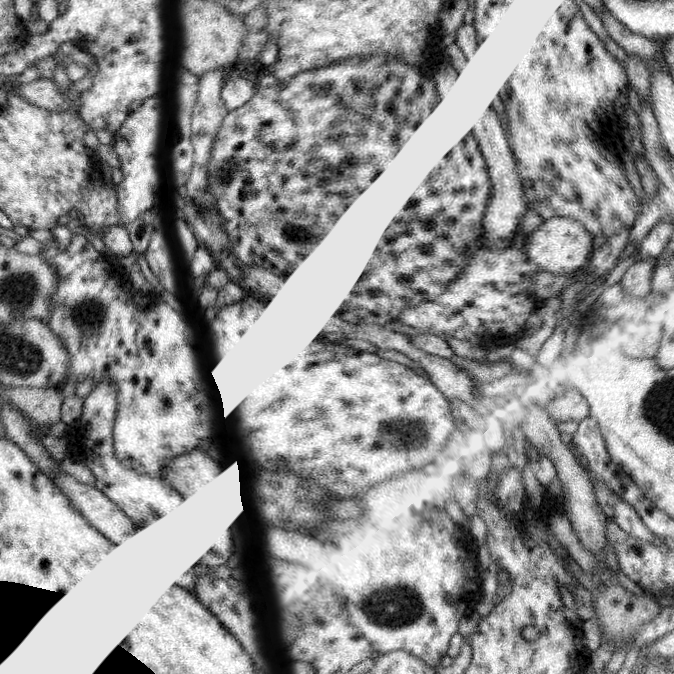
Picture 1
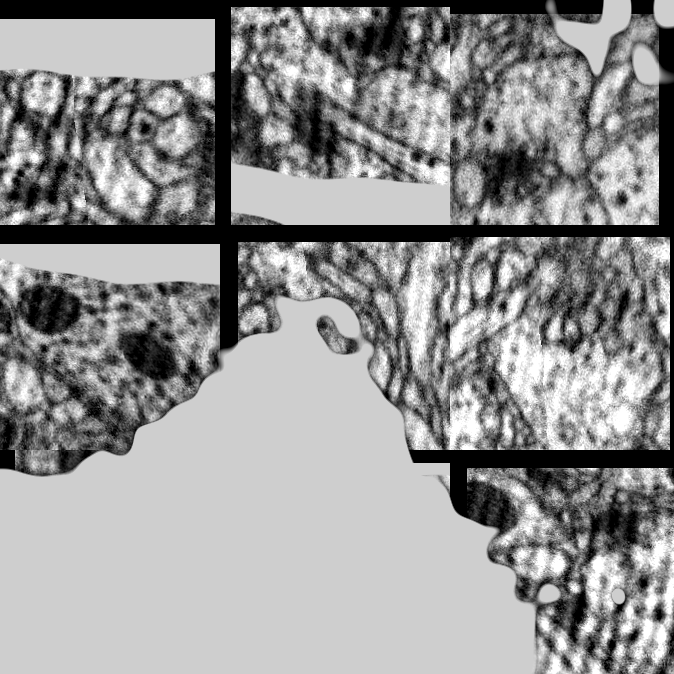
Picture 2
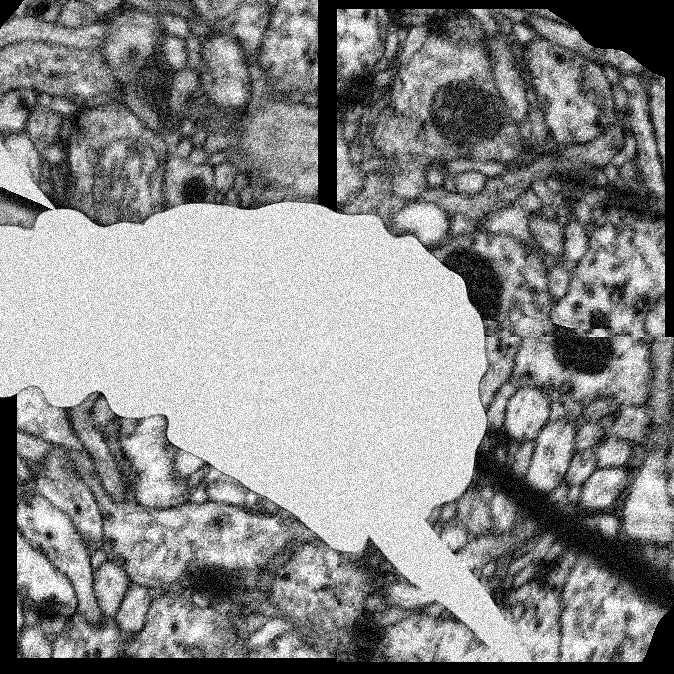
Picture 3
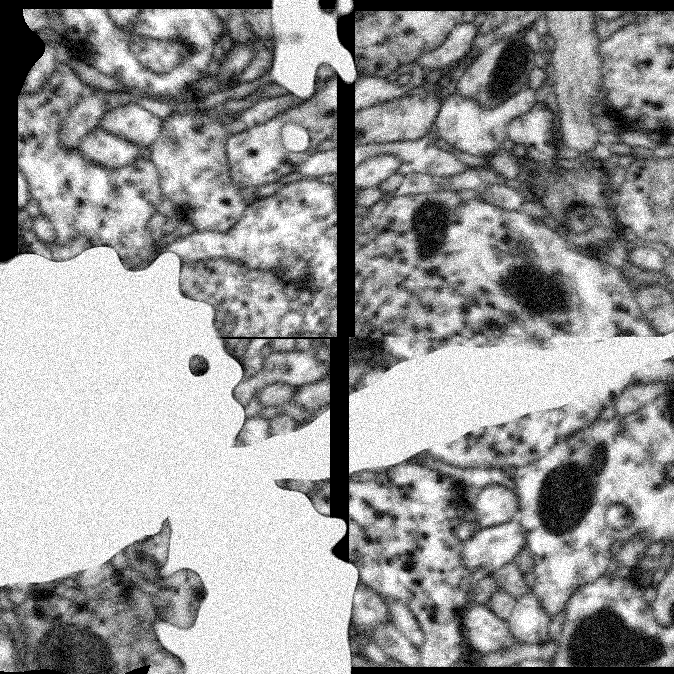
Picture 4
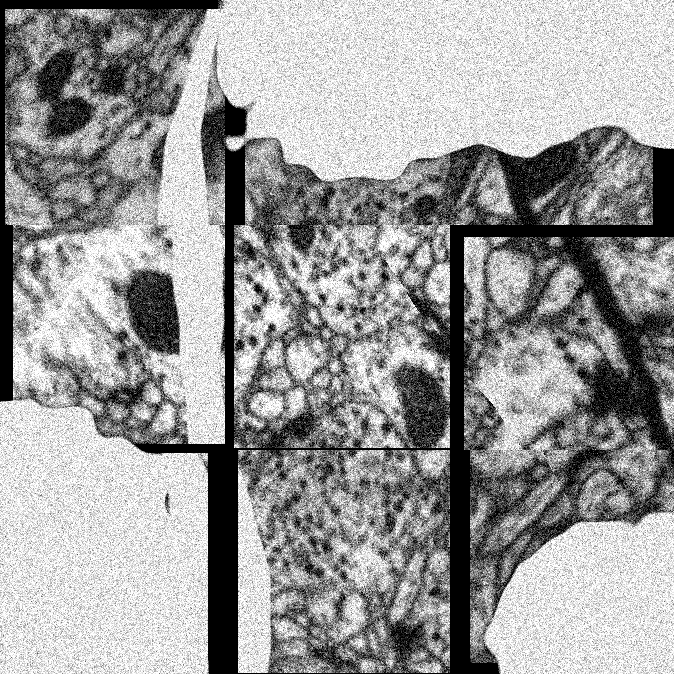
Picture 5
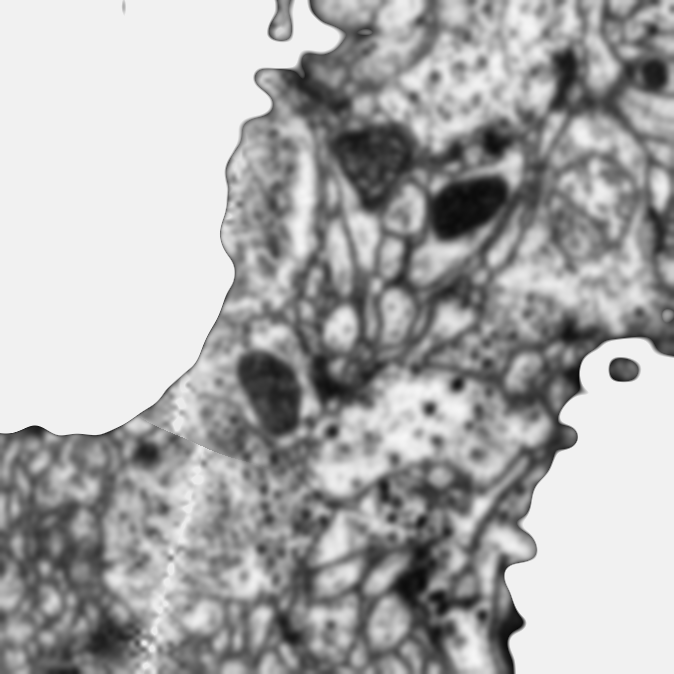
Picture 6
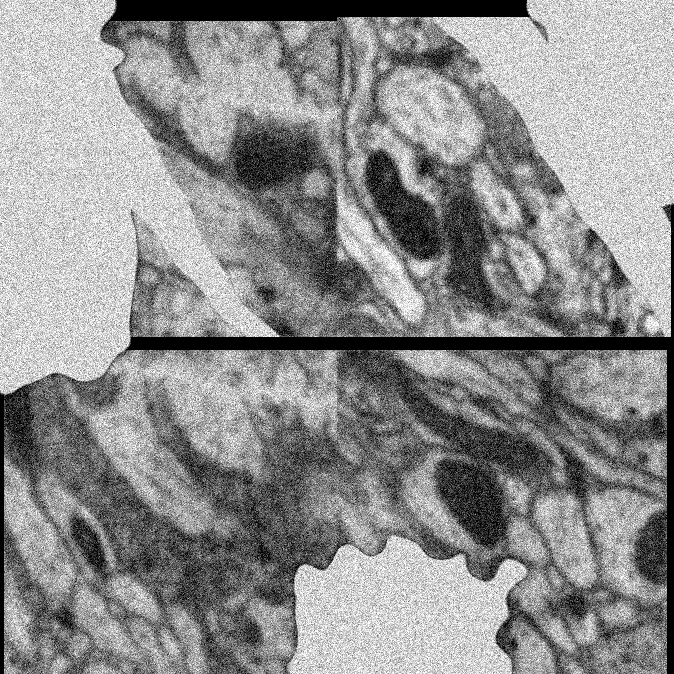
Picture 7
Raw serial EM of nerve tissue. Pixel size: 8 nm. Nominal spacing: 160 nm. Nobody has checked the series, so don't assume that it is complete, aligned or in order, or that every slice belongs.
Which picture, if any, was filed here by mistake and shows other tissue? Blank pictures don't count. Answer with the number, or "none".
7

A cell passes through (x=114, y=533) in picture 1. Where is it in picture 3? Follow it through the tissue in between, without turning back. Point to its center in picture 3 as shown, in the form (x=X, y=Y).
(x=34, y=646)

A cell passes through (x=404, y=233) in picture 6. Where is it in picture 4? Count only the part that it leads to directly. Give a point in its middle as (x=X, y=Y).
(x=480, y=132)

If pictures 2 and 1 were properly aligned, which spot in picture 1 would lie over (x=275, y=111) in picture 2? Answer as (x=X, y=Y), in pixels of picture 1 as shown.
(x=64, y=19)

